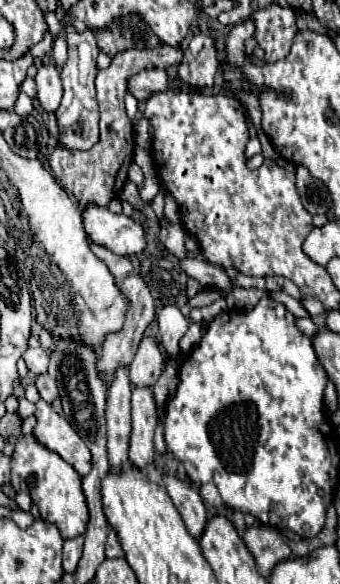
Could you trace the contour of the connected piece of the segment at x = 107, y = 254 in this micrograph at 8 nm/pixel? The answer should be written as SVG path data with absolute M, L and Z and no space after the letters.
M91 244L91 250L93 250L95 256L99 256L109 266L109 270L111 270L111 274L115 278L125 278L125 276L131 274L133 264L131 264L131 260L127 256L117 256L111 250L107 250L103 246L95 246L95 244Z

